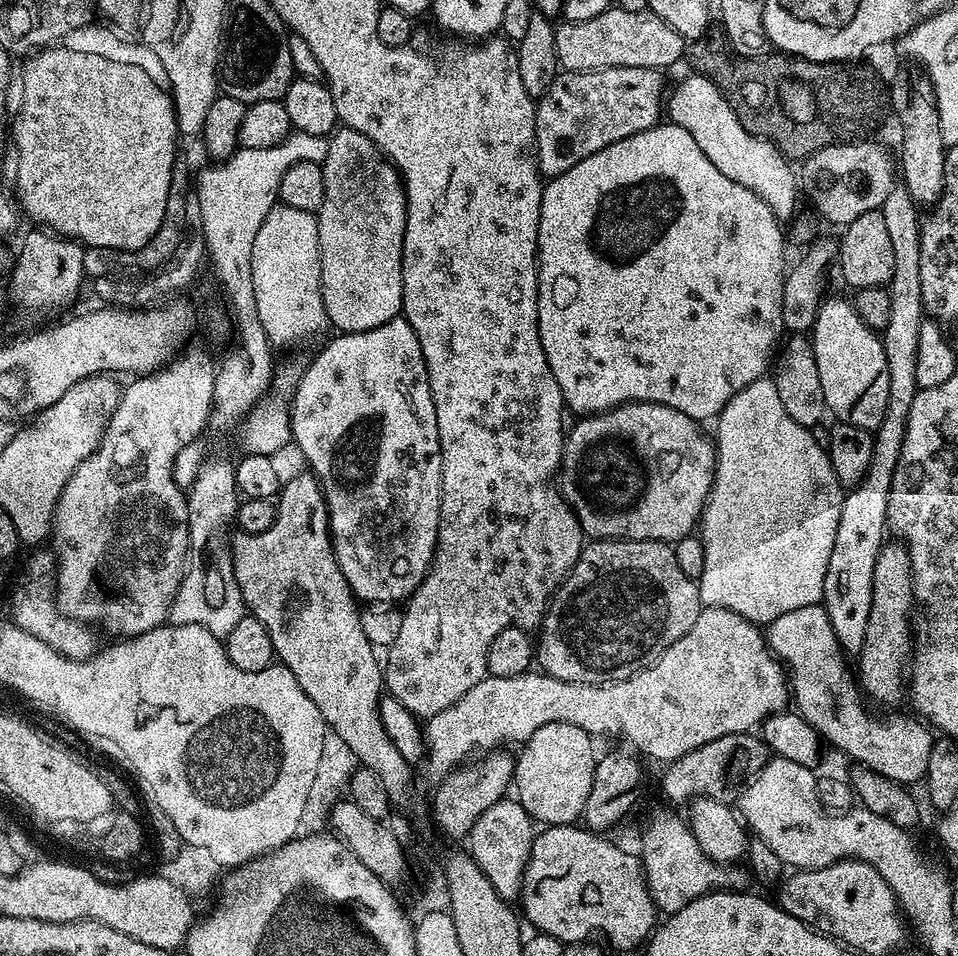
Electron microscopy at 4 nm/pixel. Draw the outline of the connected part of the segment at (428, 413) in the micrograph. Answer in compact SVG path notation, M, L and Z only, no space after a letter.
M403 318L390 320L365 332L346 332L334 338L301 371L298 386L290 396L288 417L292 423L293 445L300 447L307 467L320 481L328 511L328 533L332 536L332 553L350 586L353 596L360 602L389 601L404 602L412 591L423 582L436 552L436 539L440 525L440 491L442 490L442 454L438 438L438 418L434 414L434 398L430 394L430 382L426 362L422 358L422 346L418 334Z

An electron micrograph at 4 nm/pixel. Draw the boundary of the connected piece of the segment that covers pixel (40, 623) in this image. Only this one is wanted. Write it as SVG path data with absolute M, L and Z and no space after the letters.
M36 550L25 566L25 576L16 584L16 589L12 592L12 616L11 619L22 630L26 630L30 634L34 634L34 638L42 638L42 642L46 642L46 646L50 646L54 650L61 652L66 658L71 660L88 660L96 655L98 651L98 643L96 644L96 636L91 632L89 625L83 620L75 620L61 612L60 607L56 605L54 595L54 577L56 574L56 557L51 551L40 552L44 550Z

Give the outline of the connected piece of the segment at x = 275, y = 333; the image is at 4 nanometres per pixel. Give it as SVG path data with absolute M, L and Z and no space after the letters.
M277 203L270 214L266 214L266 220L254 237L250 274L254 278L258 322L262 322L262 330L266 330L266 338L273 349L300 344L326 328L329 321L319 286L318 222L313 213Z

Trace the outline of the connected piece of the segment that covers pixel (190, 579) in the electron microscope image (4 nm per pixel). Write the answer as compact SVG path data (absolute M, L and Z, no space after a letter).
M205 459L200 465L198 474L191 477L192 489L187 489L188 497L188 569L184 572L182 586L178 586L178 594L168 611L168 620L174 624L193 624L210 630L210 634L226 638L234 626L245 616L244 599L238 590L238 582L234 578L232 565L232 549L230 547L230 531L228 524L233 523L238 503L236 491L236 473L231 463L224 460Z

